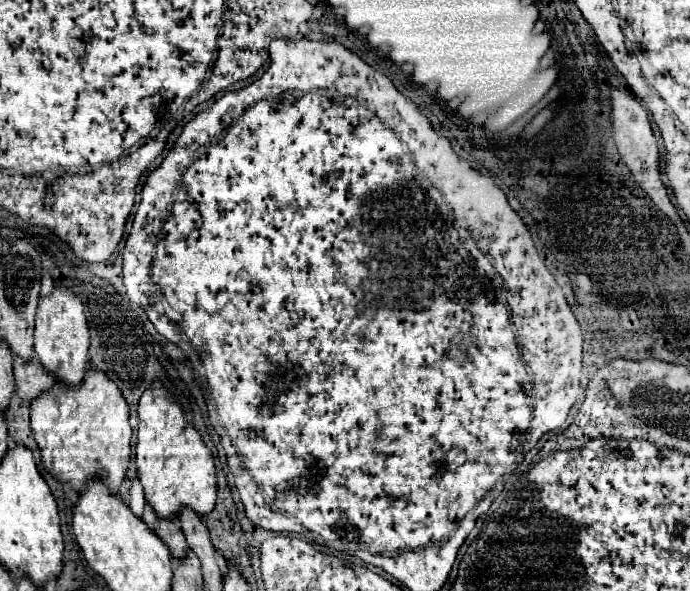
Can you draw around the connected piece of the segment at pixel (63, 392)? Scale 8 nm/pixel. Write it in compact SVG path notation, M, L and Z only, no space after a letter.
M89 366L83 382L77 386L55 382L53 390L33 398L29 414L31 430L41 448L41 460L57 480L71 482L75 492L81 492L89 478L99 476L107 480L111 490L119 492L129 466L133 430L129 424L129 404L103 370Z

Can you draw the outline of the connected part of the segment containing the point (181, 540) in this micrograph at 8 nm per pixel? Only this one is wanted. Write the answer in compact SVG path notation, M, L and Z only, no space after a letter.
M145 502L141 518L169 546L173 556L185 554L187 542L185 542L185 536L183 536L181 528L179 528L177 520L173 520L173 518L157 518L157 514L153 514L153 506L149 506L149 502Z

